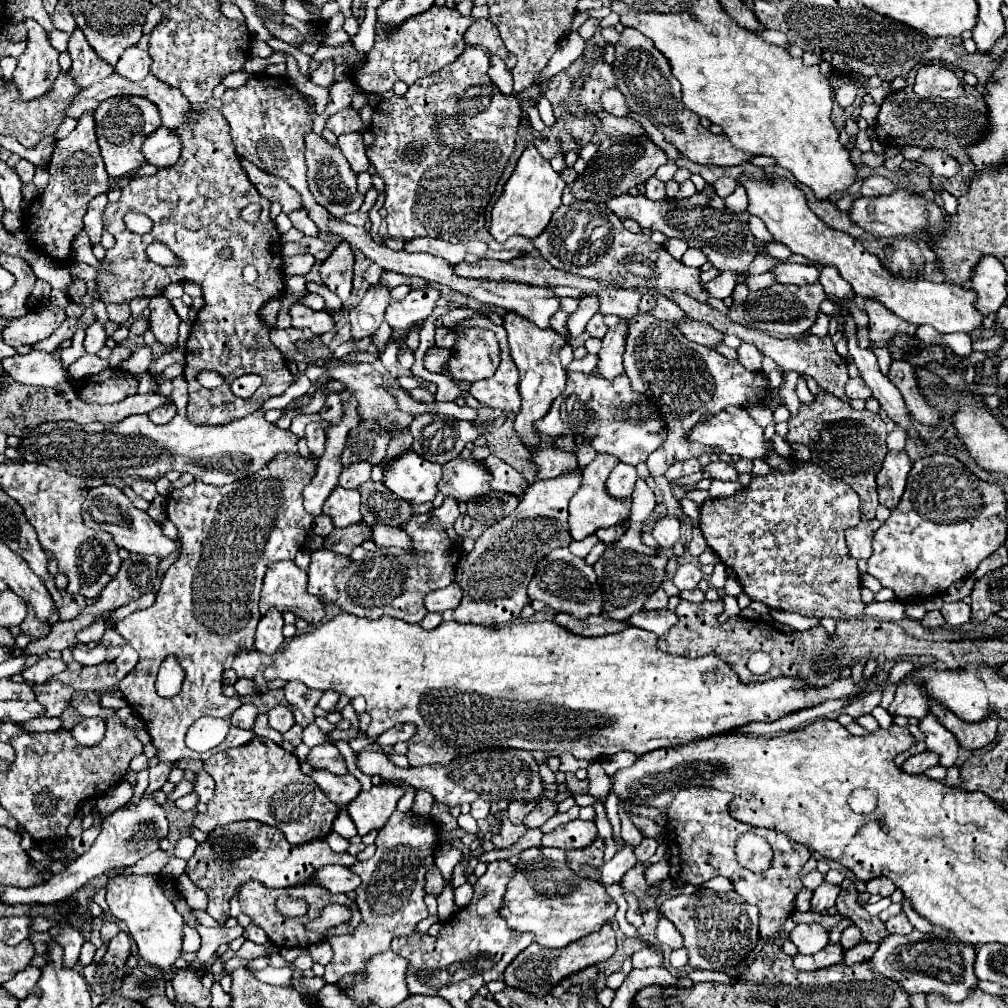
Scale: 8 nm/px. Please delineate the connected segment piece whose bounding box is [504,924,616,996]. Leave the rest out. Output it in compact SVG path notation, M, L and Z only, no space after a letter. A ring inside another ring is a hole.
M604 924L598 932L592 932L592 934L584 936L584 938L580 938L580 940L568 944L566 948L560 948L560 950L548 950L548 948L540 948L538 944L530 944L508 966L508 972L504 974L504 982L508 986L520 988L520 990L530 992L534 996L546 996L546 994L550 994L550 988L556 986L562 978L566 978L572 972L578 972L586 966L604 962L614 952L616 952L616 936L614 936L614 930L610 924Z

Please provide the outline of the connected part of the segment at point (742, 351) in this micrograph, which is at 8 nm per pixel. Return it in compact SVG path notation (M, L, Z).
M742 344L738 348L738 362L750 372L760 372L762 370L762 356L752 344Z

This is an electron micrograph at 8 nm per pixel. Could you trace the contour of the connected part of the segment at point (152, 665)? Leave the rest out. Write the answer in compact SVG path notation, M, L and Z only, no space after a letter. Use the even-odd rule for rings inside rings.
M280 452L260 472L256 472L244 480L238 480L234 484L210 486L210 484L194 480L188 486L184 486L180 490L172 490L168 494L166 514L168 514L168 520L172 520L180 532L182 554L168 568L164 580L162 580L162 586L156 594L156 602L150 608L138 610L116 624L116 632L124 640L128 640L128 644L140 656L136 668L128 676L124 676L118 684L114 684L112 688L94 692L98 698L108 694L108 692L122 692L124 694L128 704L144 720L146 730L152 738L152 744L158 748L160 762L178 762L186 756L206 760L222 750L242 746L254 738L251 730L232 728L218 748L205 753L192 752L184 744L184 734L198 718L202 718L202 716L214 716L214 718L232 716L232 712L242 706L240 698L226 698L222 694L224 660L230 654L236 656L238 652L252 652L254 650L254 632L256 632L256 624L260 620L258 598L260 598L260 586L262 586L266 566L270 562L276 562L276 560L292 560L312 532L314 516L308 514L302 506L302 490L314 478L316 466L318 466L318 460L312 454L308 458L304 458L300 454ZM168 654L174 654L178 658L180 666L184 668L186 678L184 678L182 690L176 696L160 698L154 690L154 682L156 682L158 668Z

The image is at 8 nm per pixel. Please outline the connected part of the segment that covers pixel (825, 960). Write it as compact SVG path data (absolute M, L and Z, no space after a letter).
M828 944L824 946L820 952L812 954L812 956L804 956L804 954L796 954L794 956L794 966L798 970L804 972L812 972L812 970L820 970L820 968L828 968L834 966L838 962L842 962L842 946L840 944Z

